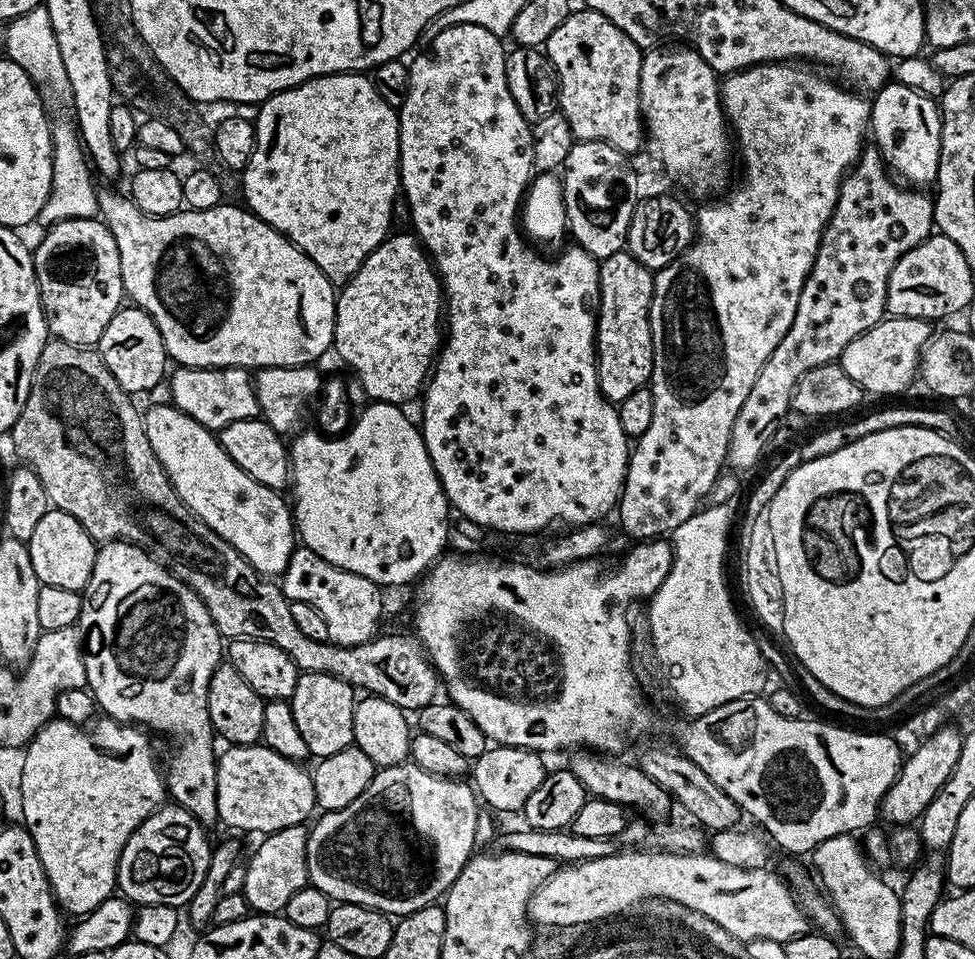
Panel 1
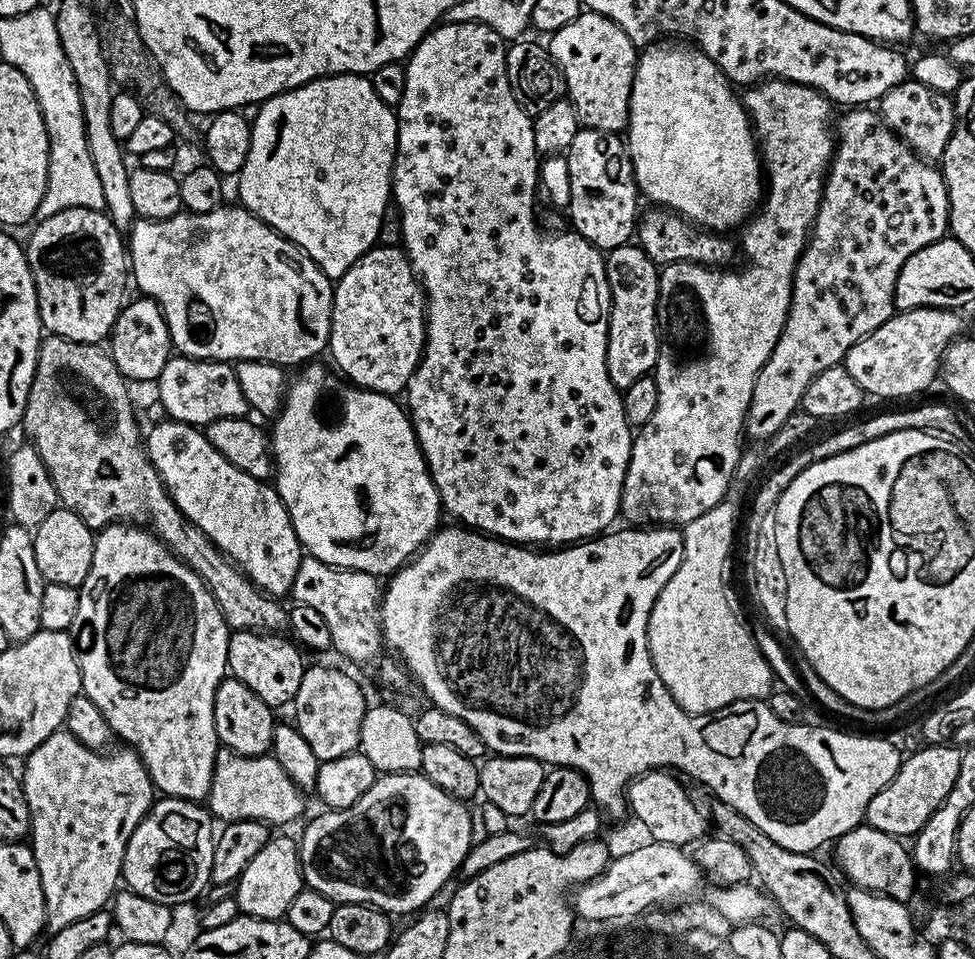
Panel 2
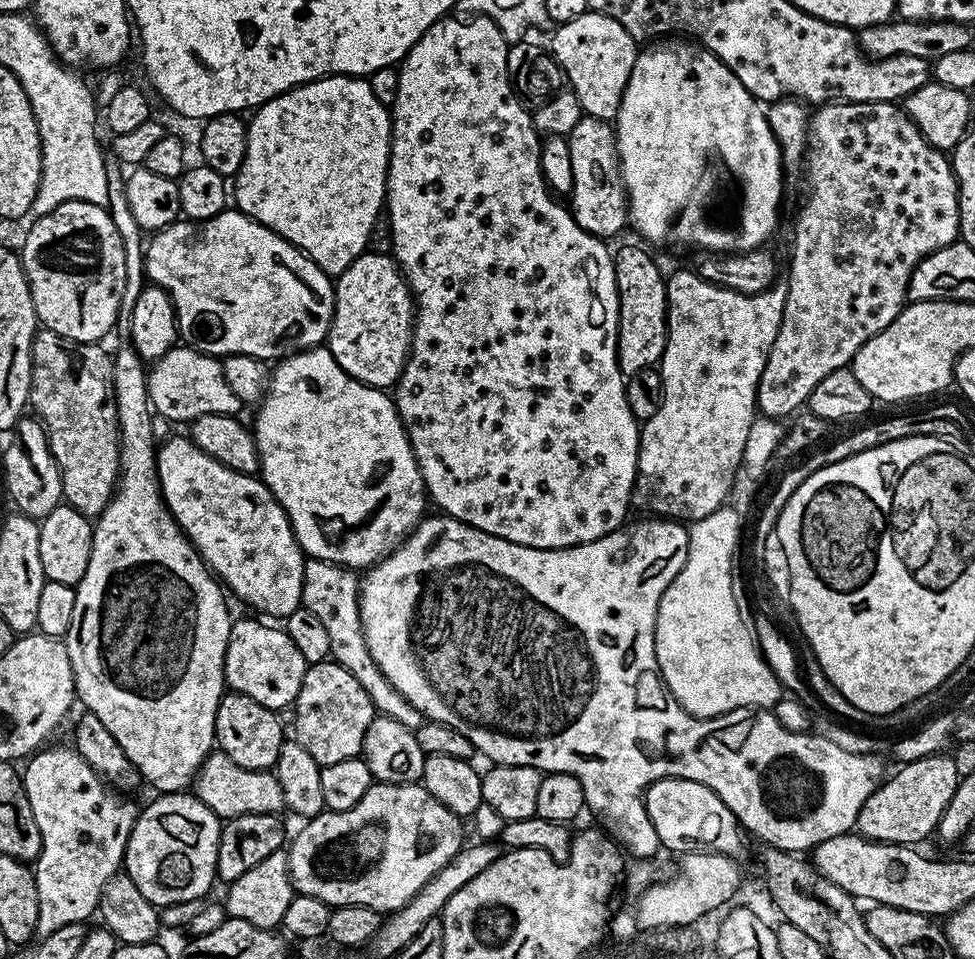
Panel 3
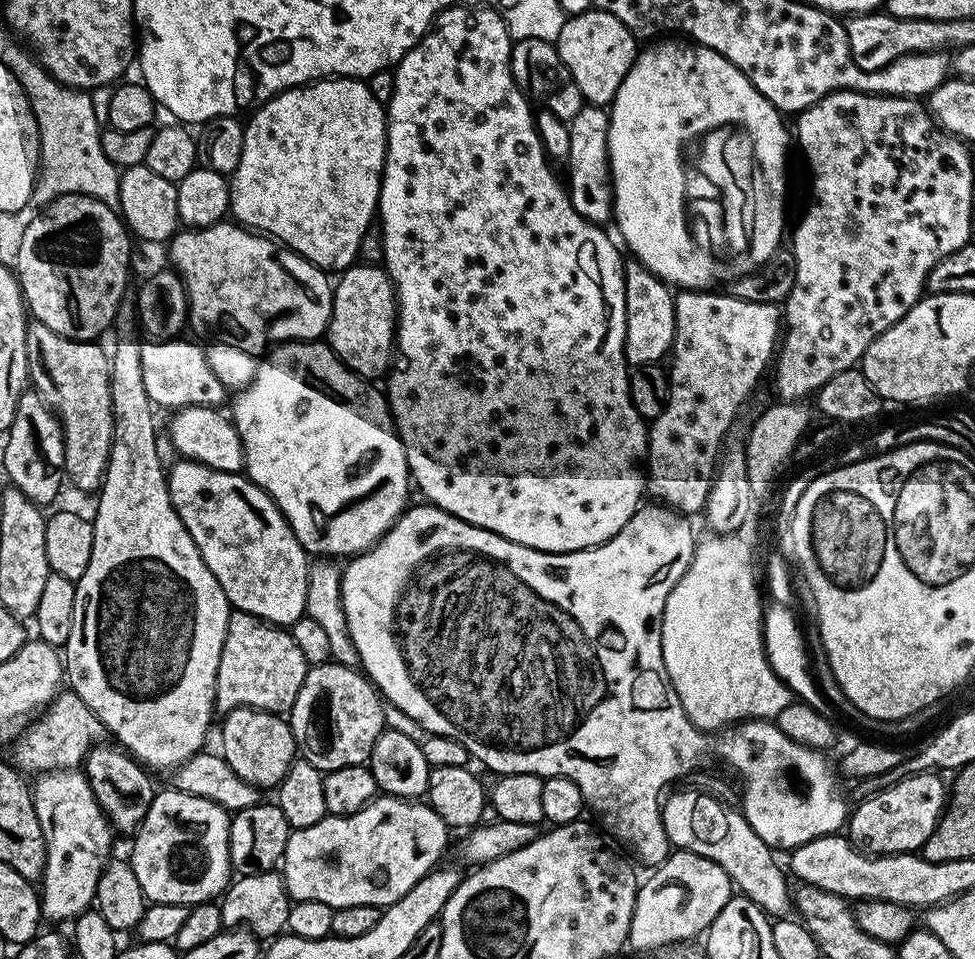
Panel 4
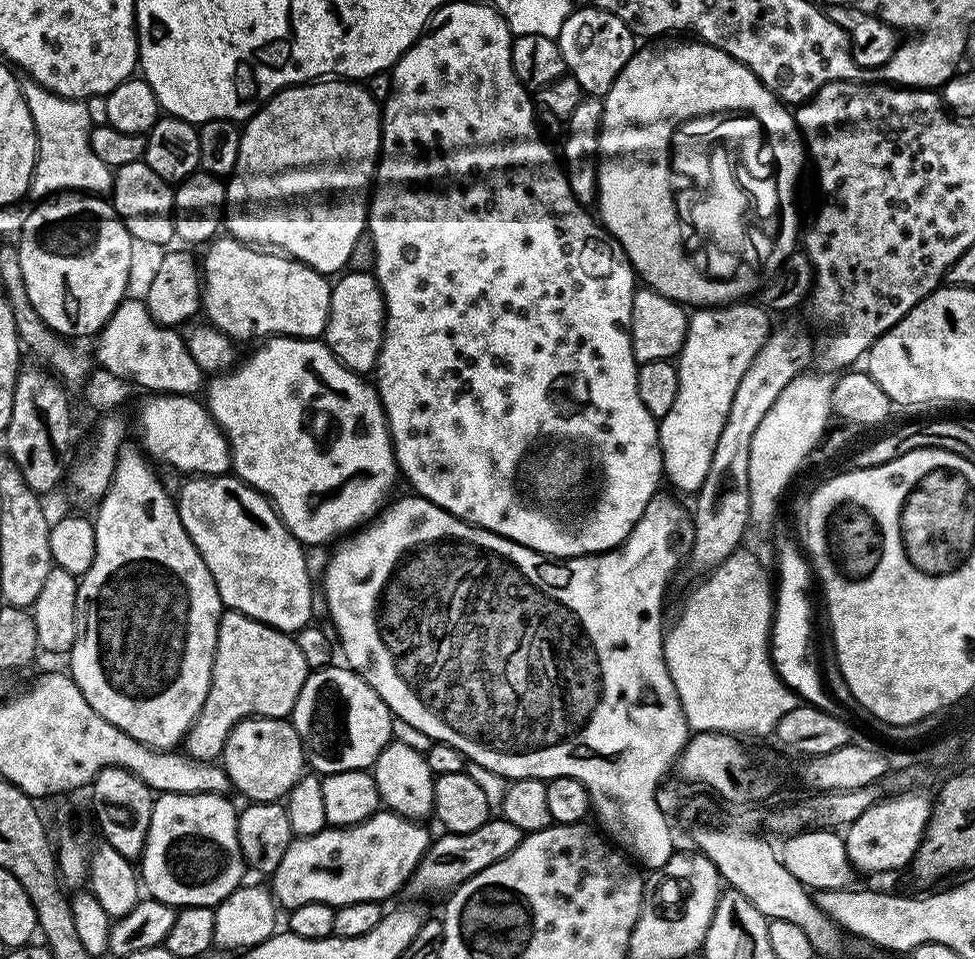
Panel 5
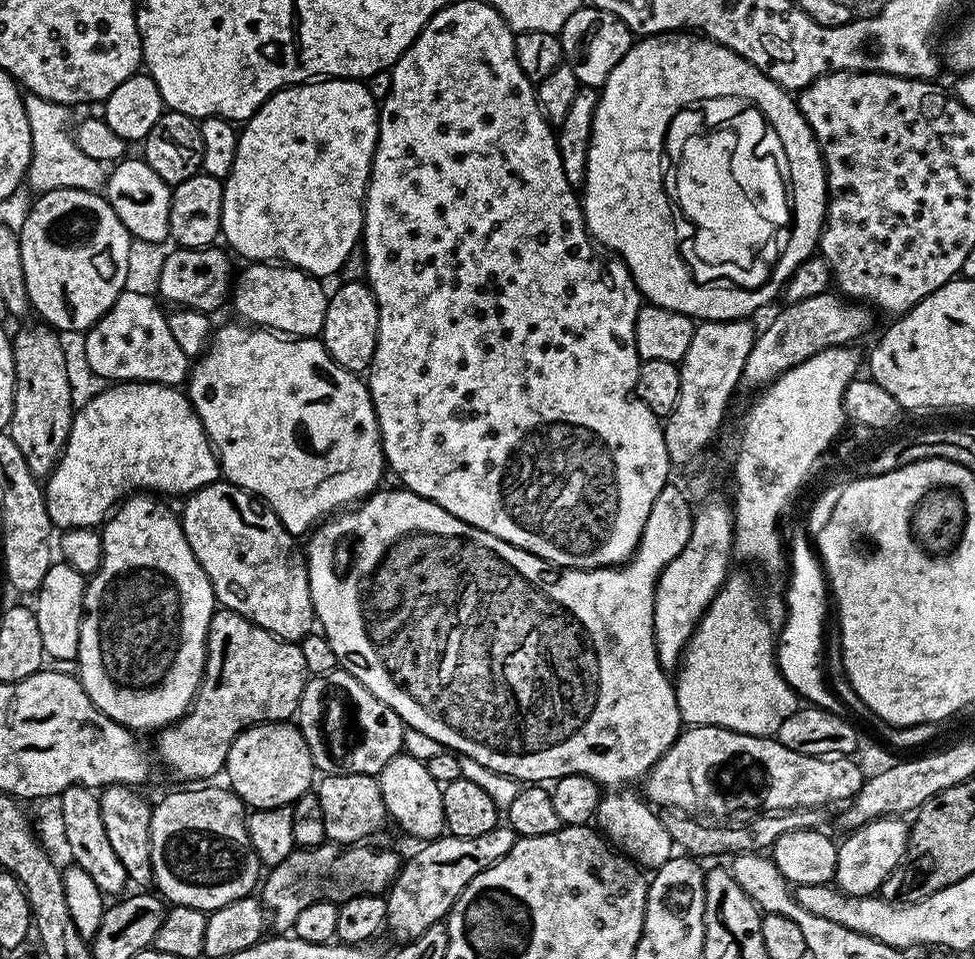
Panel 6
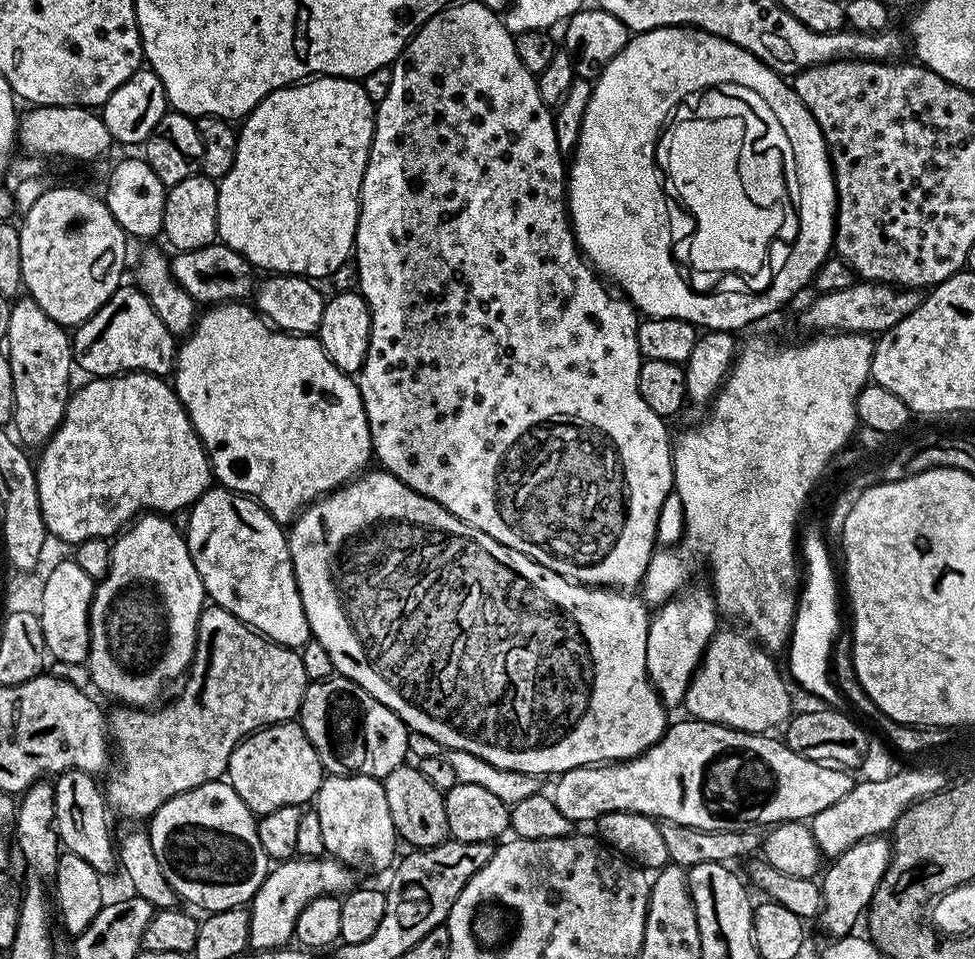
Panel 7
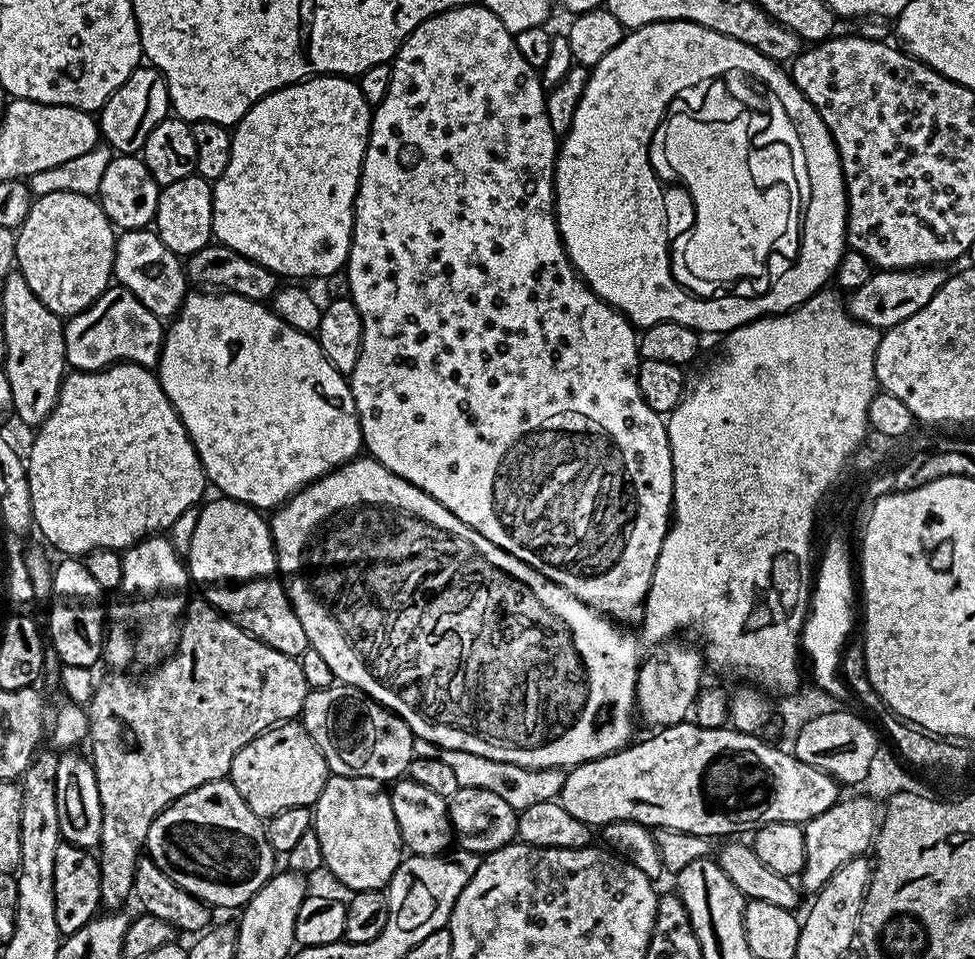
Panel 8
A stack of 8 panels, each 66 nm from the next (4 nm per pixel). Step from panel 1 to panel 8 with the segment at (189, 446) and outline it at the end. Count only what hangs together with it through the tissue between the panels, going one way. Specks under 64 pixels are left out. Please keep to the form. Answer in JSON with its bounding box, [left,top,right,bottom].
[186,498,308,658]

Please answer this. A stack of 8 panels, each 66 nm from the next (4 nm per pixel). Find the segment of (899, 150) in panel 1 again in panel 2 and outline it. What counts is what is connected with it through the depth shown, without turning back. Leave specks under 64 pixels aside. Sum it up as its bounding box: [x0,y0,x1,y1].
[878,78,956,162]

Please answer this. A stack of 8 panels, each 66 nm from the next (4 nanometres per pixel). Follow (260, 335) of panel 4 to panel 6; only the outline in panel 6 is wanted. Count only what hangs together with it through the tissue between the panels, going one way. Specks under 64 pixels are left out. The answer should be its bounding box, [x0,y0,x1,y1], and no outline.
[234,262,329,338]

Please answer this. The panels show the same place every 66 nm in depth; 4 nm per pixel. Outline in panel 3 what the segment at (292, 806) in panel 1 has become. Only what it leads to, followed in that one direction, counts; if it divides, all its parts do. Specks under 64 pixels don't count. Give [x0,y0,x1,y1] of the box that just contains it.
[194,750,284,821]

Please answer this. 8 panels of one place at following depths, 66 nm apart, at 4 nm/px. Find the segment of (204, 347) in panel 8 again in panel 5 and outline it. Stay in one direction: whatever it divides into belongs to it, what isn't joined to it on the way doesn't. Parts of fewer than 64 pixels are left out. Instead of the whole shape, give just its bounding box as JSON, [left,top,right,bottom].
[207,336,398,546]

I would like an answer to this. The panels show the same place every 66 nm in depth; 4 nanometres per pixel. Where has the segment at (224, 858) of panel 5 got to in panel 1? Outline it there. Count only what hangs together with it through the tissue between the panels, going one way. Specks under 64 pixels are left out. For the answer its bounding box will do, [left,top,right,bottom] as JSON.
[116,806,212,909]

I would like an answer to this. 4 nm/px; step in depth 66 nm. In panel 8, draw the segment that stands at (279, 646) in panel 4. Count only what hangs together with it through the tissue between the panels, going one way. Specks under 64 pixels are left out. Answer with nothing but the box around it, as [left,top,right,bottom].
[86,598,309,910]

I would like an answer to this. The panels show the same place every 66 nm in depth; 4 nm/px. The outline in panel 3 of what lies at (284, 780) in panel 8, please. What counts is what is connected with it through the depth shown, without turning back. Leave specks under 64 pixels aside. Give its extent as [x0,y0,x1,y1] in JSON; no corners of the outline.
[216,691,286,772]

